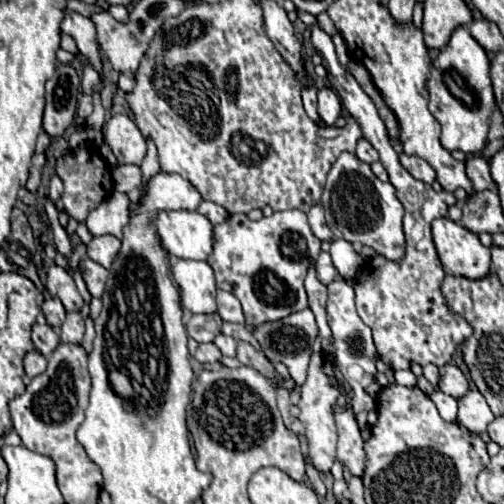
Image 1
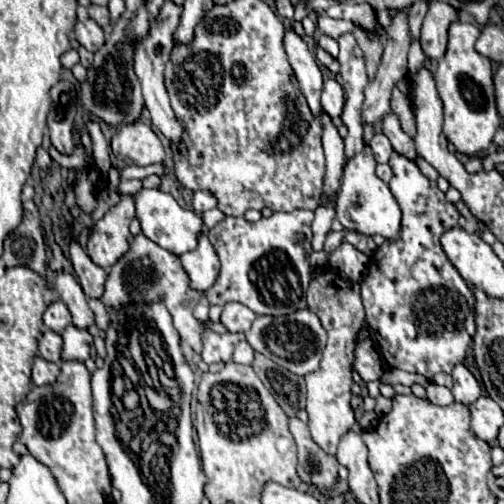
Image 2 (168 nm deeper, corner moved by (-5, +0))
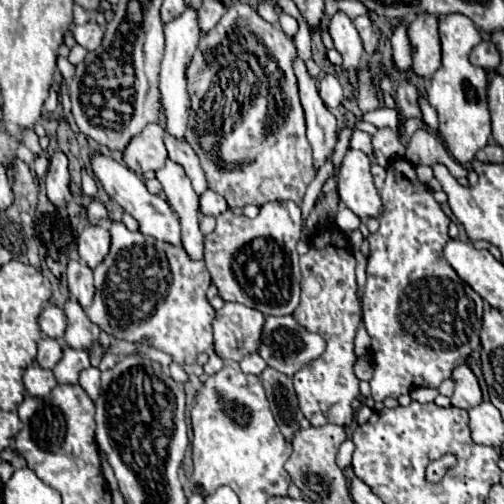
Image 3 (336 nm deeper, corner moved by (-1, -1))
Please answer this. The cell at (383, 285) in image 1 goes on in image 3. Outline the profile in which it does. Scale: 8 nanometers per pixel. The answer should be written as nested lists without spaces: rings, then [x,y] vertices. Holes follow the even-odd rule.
[[[398,159],[394,165],[388,167],[388,177],[386,177],[386,183],[384,187],[380,189],[380,197],[382,197],[382,205],[384,205],[384,213],[380,217],[380,229],[368,237],[368,243],[370,243],[370,255],[368,255],[368,267],[366,267],[366,275],[368,275],[368,281],[366,281],[366,287],[364,287],[364,295],[362,295],[362,323],[372,339],[372,365],[374,365],[374,377],[370,381],[370,389],[372,389],[372,399],[374,401],[384,401],[386,397],[400,397],[402,393],[408,393],[410,389],[414,387],[432,387],[432,389],[438,389],[438,385],[448,379],[452,375],[452,369],[456,365],[462,365],[468,355],[480,345],[480,325],[482,325],[482,311],[476,311],[474,309],[474,299],[470,299],[466,295],[466,289],[464,289],[464,281],[460,281],[460,277],[456,275],[456,271],[446,263],[446,259],[442,257],[442,249],[446,245],[446,241],[450,239],[448,237],[448,223],[450,219],[446,217],[446,213],[442,211],[442,207],[436,203],[432,191],[420,183],[416,171],[414,171],[414,165],[406,159]]]

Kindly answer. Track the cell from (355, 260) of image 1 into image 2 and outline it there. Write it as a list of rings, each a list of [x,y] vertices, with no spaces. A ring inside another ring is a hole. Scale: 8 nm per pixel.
[[[342,242],[330,254],[330,266],[334,270],[338,270],[344,278],[356,280],[356,282],[364,280],[364,276],[368,274],[368,262],[370,262],[370,258],[348,242]]]

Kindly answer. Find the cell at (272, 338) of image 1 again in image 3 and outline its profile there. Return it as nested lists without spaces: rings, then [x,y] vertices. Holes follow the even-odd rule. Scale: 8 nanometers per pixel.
[[[284,315],[284,317],[266,317],[266,323],[264,323],[264,329],[262,329],[262,335],[260,335],[258,355],[272,369],[292,377],[304,365],[308,365],[316,357],[320,357],[324,353],[324,349],[326,349],[324,337],[320,337],[318,333],[308,333],[308,329],[304,329],[292,315]]]

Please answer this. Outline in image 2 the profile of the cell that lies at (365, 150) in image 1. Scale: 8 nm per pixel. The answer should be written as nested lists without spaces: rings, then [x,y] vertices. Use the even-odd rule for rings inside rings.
[[[382,132],[374,134],[374,138],[370,140],[370,148],[372,148],[374,156],[376,156],[376,162],[380,162],[380,164],[388,162],[388,158],[392,154],[392,144],[390,144],[390,140]]]

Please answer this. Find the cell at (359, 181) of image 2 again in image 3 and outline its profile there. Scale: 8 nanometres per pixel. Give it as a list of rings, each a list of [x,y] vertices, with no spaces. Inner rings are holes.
[[[348,149],[344,161],[340,165],[340,181],[338,181],[340,201],[354,211],[360,219],[376,217],[384,211],[378,189],[374,187],[370,173],[370,159],[366,153]]]

